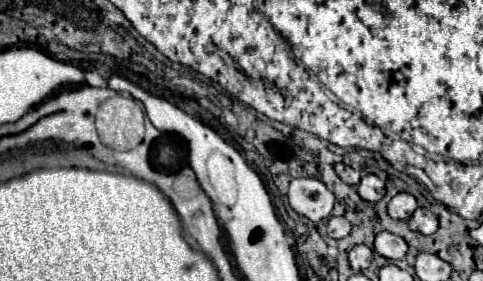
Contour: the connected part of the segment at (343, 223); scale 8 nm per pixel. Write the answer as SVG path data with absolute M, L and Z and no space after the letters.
M332 217L332 219L328 221L328 235L330 235L332 239L342 239L342 237L346 237L346 235L350 233L350 229L352 229L352 225L348 223L346 217Z

